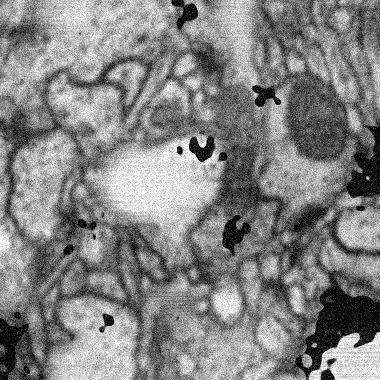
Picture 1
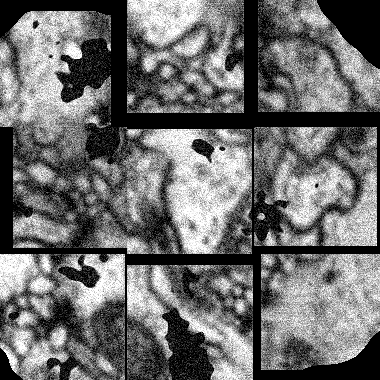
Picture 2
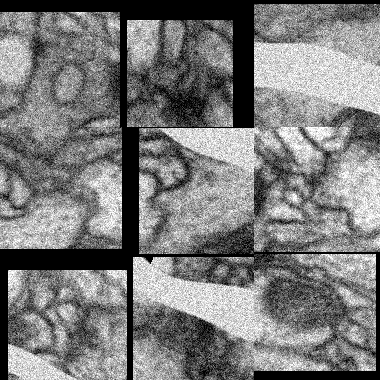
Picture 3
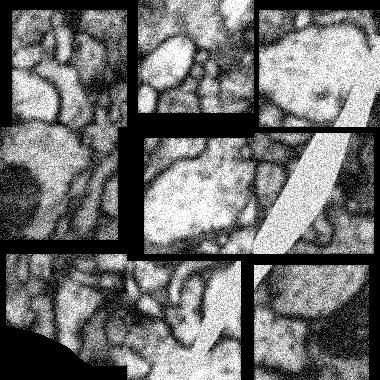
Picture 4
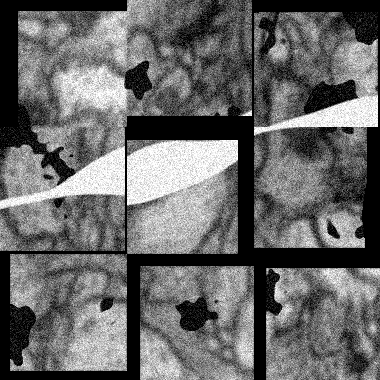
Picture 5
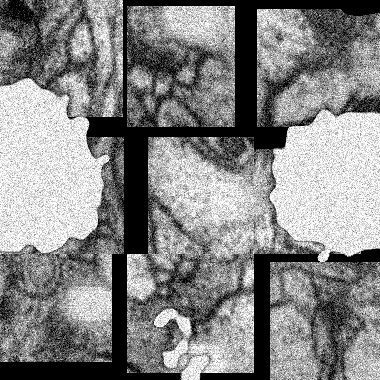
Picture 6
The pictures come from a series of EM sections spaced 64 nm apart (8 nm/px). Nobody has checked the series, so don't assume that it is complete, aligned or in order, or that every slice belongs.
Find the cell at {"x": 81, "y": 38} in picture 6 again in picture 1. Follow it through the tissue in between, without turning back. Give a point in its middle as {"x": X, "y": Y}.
{"x": 296, "y": 63}

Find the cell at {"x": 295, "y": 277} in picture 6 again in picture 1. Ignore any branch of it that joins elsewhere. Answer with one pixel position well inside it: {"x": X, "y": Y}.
{"x": 108, "y": 285}

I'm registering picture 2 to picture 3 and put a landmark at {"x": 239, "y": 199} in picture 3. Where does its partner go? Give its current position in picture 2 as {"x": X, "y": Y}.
{"x": 365, "y": 291}

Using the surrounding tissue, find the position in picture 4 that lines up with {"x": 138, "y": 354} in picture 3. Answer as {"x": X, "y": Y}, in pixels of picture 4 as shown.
{"x": 301, "y": 50}

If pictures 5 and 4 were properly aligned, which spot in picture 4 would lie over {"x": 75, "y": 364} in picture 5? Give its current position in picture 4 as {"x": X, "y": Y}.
{"x": 347, "y": 65}

